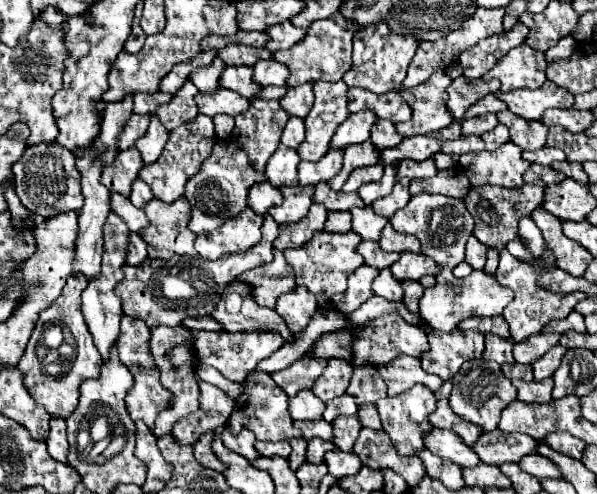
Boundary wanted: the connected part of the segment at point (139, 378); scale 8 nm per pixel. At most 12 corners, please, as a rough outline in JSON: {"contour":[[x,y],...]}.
{"contour":[[125,316],[119,360],[135,384],[125,398],[131,420],[153,428],[169,406],[143,320]]}

